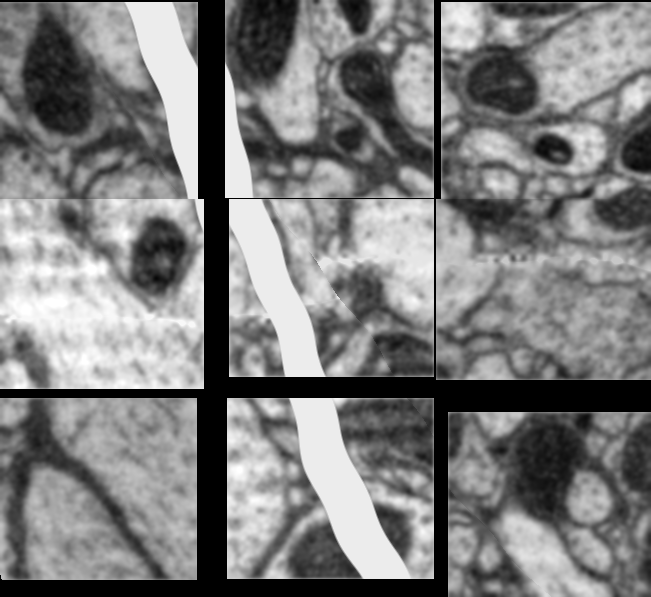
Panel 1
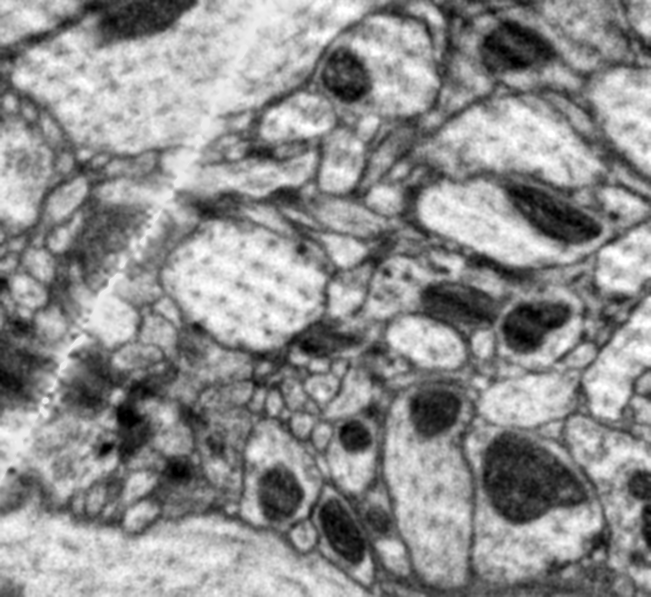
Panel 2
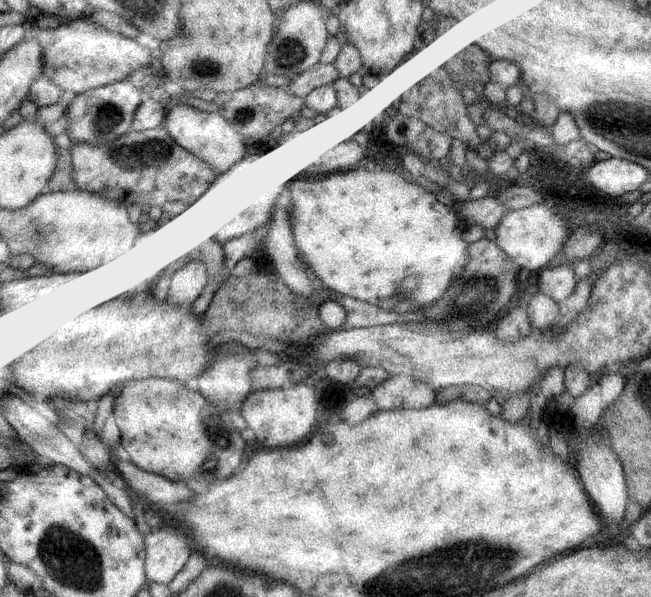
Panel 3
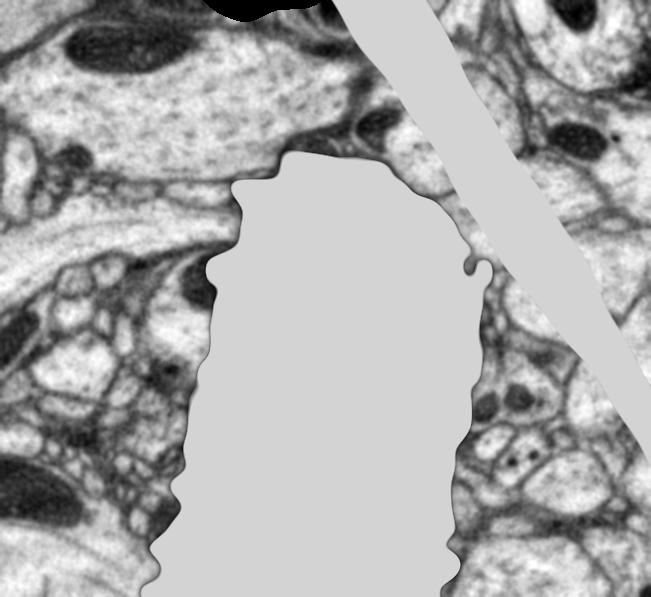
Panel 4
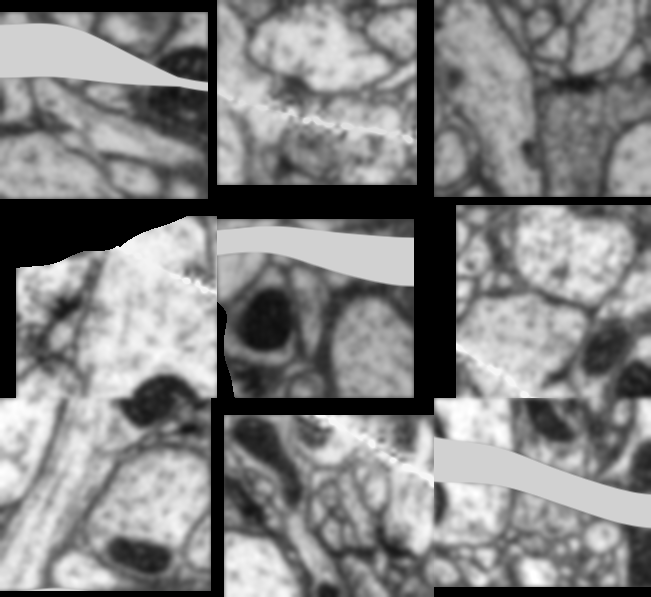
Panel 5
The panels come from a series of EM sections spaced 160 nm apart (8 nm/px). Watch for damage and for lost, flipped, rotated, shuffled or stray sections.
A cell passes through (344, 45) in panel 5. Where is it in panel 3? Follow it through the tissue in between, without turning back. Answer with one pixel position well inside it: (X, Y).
(15, 170)

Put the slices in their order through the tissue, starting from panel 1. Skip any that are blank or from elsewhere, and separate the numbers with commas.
1, 2, 3, 4, 5

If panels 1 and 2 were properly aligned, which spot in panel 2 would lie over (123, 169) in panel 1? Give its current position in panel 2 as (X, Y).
(439, 74)

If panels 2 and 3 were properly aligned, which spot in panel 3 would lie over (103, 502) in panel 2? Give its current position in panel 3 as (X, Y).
(546, 86)

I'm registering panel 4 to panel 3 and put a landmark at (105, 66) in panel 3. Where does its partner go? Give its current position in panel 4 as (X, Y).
(536, 483)

